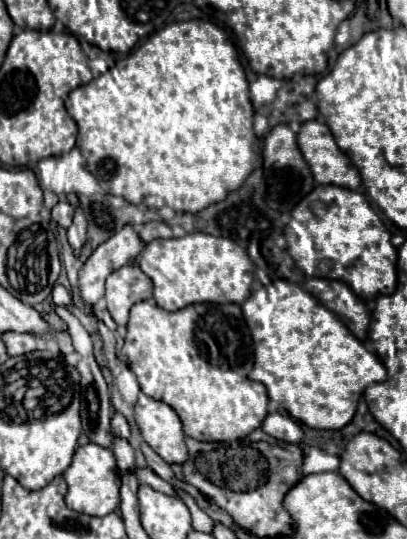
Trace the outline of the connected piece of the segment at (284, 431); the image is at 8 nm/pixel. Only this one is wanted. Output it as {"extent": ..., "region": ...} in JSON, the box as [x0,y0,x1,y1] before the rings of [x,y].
{"extent":[262,412,304,444],"region":[[[282,412],[268,414],[266,420],[264,420],[264,424],[262,424],[262,430],[266,434],[274,436],[276,440],[290,442],[290,444],[298,444],[304,438],[300,424],[294,418],[290,418],[288,414],[282,414]]]}

